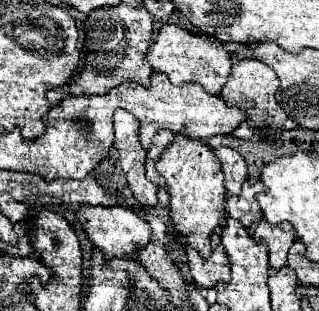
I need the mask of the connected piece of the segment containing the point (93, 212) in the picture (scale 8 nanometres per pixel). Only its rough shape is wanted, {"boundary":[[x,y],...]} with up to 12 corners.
{"boundary":[[80,206],[90,244],[106,260],[132,258],[150,226],[132,208]]}

